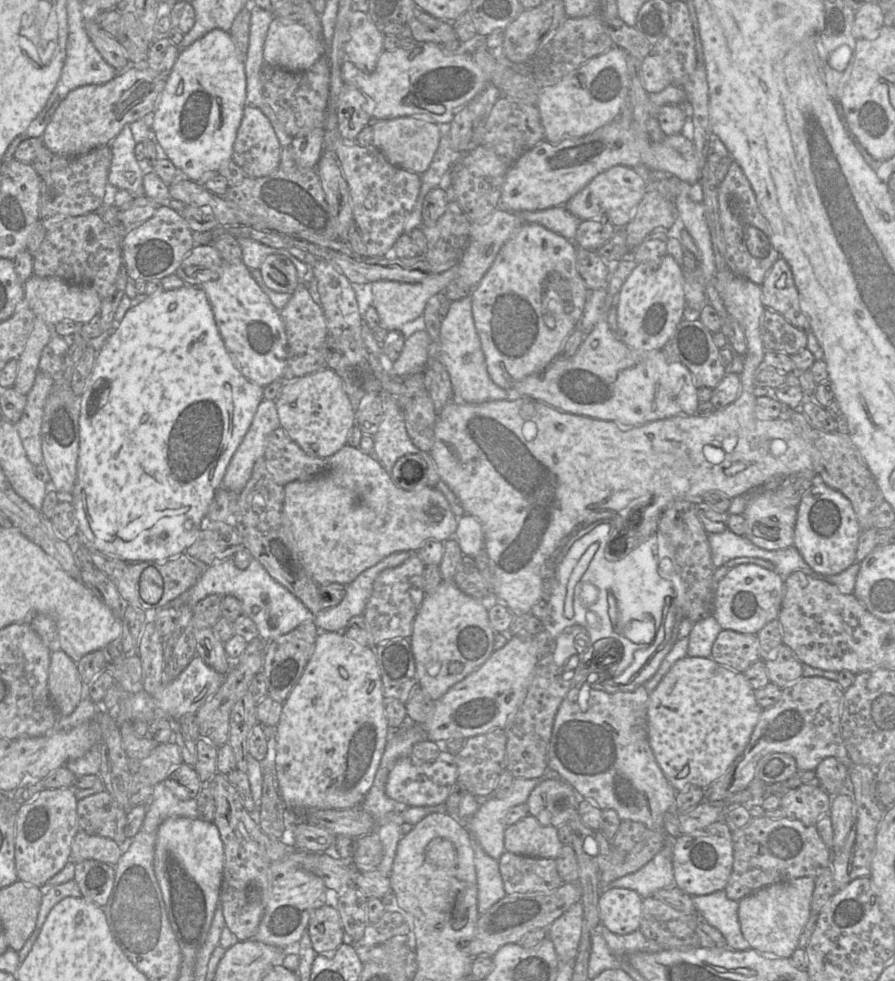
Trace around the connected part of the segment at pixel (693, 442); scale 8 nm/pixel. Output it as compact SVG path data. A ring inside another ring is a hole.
M730 269L716 271L711 281L731 318L734 318L742 327L745 338L747 351L743 356L744 368L740 374L740 394L737 399L725 408L715 410L709 416L676 416L663 420L657 420L642 426L626 426L621 423L612 421L602 421L590 417L578 416L557 410L545 403L535 402L535 411L529 418L523 418L520 409L529 400L527 397L510 396L505 400L487 401L480 404L468 404L453 399L437 414L437 421L434 429L434 444L429 452L437 465L438 473L443 482L450 488L460 501L466 514L475 517L482 525L484 534L484 549L487 551L493 562L493 588L492 595L495 600L502 602L512 612L514 616L520 616L531 613L532 607L542 598L543 579L541 568L544 563L560 551L569 537L577 530L579 531L586 523L588 517L602 510L620 512L625 509L630 502L644 496L643 498L653 499L653 504L647 510L642 510L647 523L652 518L661 517L663 511L677 500L687 500L691 502L700 502L709 492L721 492L730 499L738 495L751 492L754 489L761 489L763 484L772 477L787 477L802 471L814 471L811 456L809 454L809 444L802 437L802 432L787 418L780 416L774 420L759 420L755 416L754 408L756 396L754 395L754 377L763 361L765 349L761 337L761 319L766 309L762 303L761 285L736 275ZM782 439L787 449L780 455L774 455L769 451L772 440ZM706 446L715 446L722 448L725 452L724 460L719 464L711 464L704 456L703 448Z

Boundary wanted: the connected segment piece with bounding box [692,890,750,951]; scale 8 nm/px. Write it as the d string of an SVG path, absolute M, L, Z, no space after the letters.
M722 890L707 895L692 896L692 902L701 920L723 935L727 947L737 951L750 948L750 944L741 932L738 901L729 899Z

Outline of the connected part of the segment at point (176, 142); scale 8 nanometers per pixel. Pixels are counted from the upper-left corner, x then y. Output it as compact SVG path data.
M213 29L210 32L206 33L201 38L197 39L187 48L179 50L179 55L176 59L176 62L170 74L166 78L165 86L162 92L160 93L157 109L150 117L153 138L155 137L155 141L162 148L164 154L168 157L168 159L173 163L173 165L177 169L180 169L191 181L197 183L204 183L204 181L209 176L215 176L218 174L218 169L223 164L223 162L232 159L232 150L237 136L238 128L242 121L245 106L246 106L246 74L245 74L245 64L242 60L242 56L238 51L229 32L225 32L221 29Z

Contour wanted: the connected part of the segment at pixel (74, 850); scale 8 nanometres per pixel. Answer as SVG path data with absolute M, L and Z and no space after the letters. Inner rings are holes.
M79 830L71 844L70 861L79 863L95 860L115 866L121 857L122 848L110 838L88 835Z

